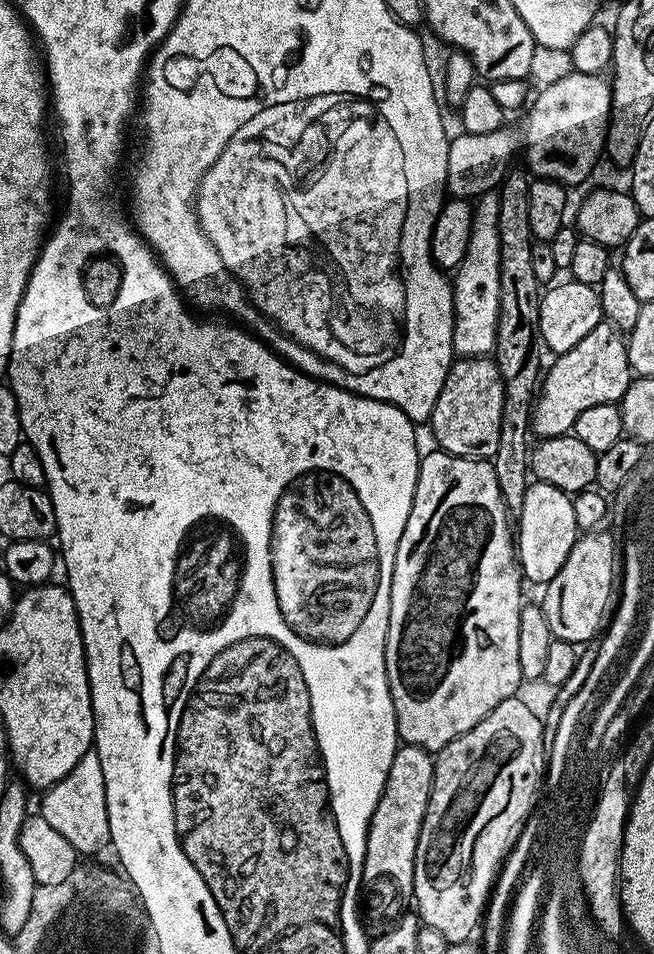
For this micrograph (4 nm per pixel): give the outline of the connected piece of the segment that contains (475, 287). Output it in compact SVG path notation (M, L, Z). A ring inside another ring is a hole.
M495 191L485 192L475 201L469 246L465 258L454 272L454 342L457 357L487 357L493 351L499 322L499 202Z

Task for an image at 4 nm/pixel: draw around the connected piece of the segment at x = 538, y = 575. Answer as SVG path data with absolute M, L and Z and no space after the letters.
M529 483L525 491L522 510L518 515L518 563L525 581L539 586L547 586L562 570L574 542L578 539L578 529L574 522L574 506L569 493L549 484Z

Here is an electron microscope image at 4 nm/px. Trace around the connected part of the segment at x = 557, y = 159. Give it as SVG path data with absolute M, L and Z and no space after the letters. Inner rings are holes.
M569 71L569 76L560 76L540 93L535 93L528 117L524 120L524 160L527 171L533 177L553 180L556 184L571 186L580 184L596 168L600 156L605 155L604 139L608 136L608 122L612 119L612 85L600 74Z

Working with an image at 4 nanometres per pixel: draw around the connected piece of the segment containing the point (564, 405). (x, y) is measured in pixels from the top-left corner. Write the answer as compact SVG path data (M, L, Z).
M601 322L574 346L574 350L559 353L552 369L542 376L542 390L531 410L531 431L537 437L562 436L572 432L574 422L582 410L599 404L615 404L626 394L634 373L628 364L625 333L610 323Z

